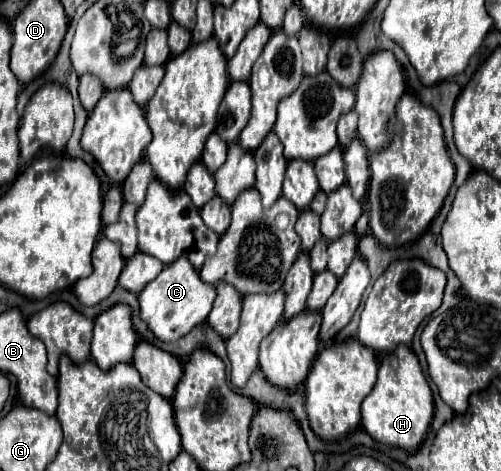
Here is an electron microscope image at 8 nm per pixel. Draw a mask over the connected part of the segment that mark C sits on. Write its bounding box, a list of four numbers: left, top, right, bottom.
[139,258,217,342]

